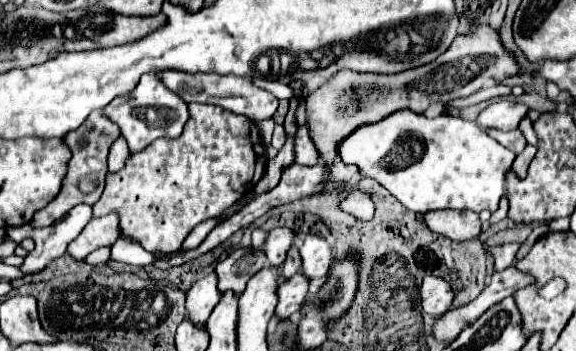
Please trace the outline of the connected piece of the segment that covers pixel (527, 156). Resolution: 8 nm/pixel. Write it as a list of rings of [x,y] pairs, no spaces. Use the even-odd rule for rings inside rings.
[[[528,144],[524,151],[514,160],[512,170],[518,175],[518,177],[520,177],[520,179],[526,177],[529,163],[535,156],[537,150],[537,146]]]

